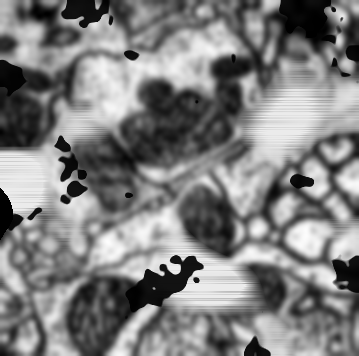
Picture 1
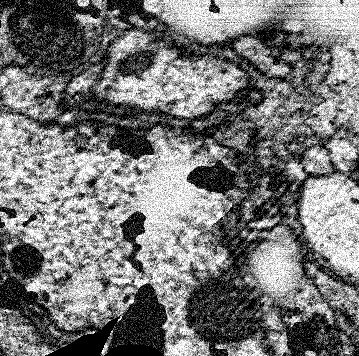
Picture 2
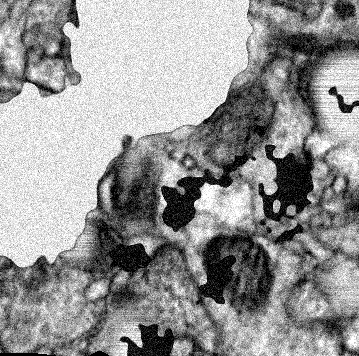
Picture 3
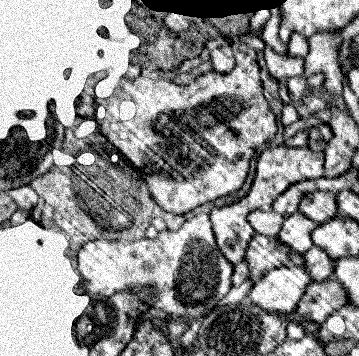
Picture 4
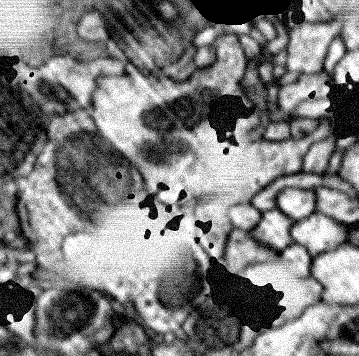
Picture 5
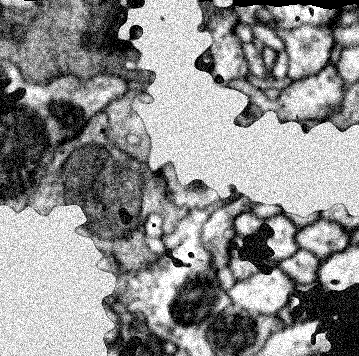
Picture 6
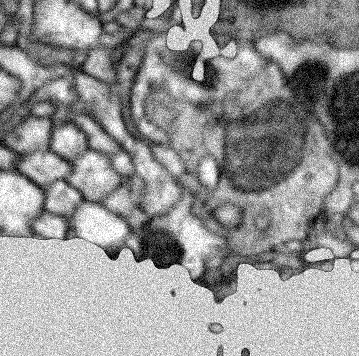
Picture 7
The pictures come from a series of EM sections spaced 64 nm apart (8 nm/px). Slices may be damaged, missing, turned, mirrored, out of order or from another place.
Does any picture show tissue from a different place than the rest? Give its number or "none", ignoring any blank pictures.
2

